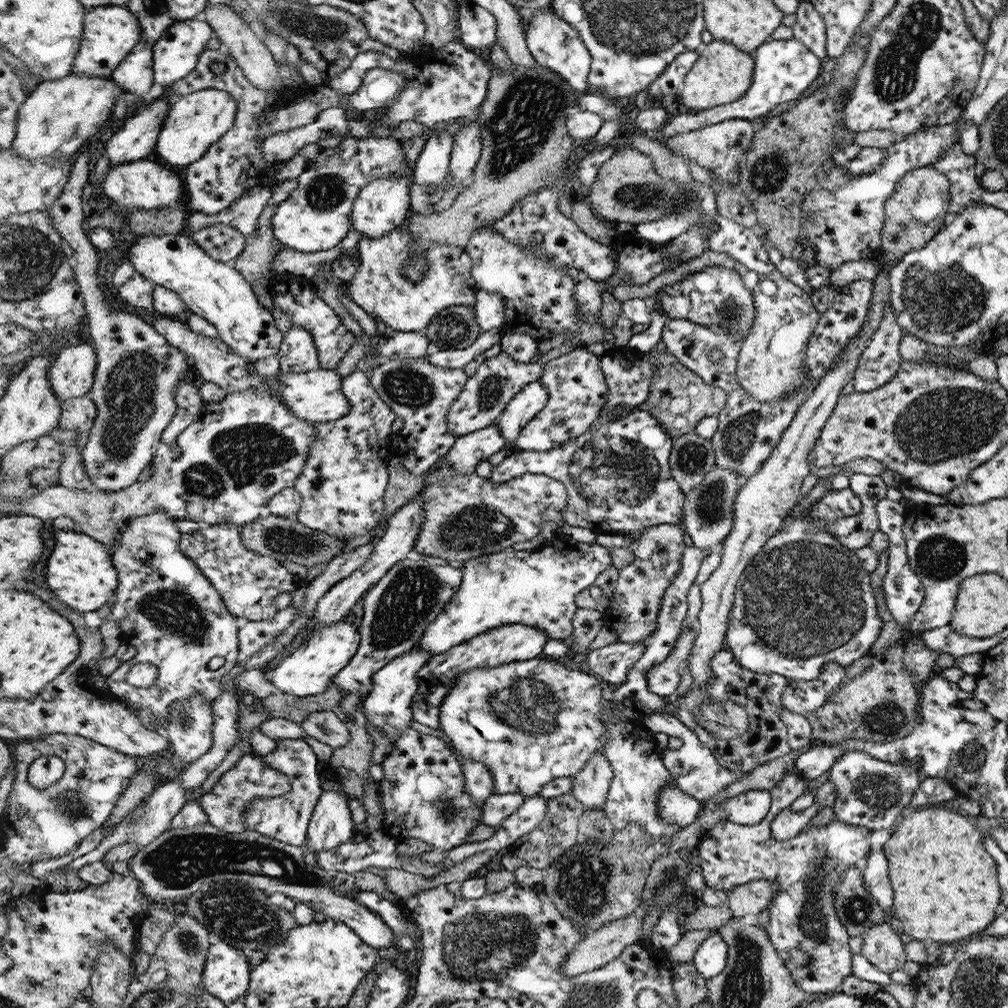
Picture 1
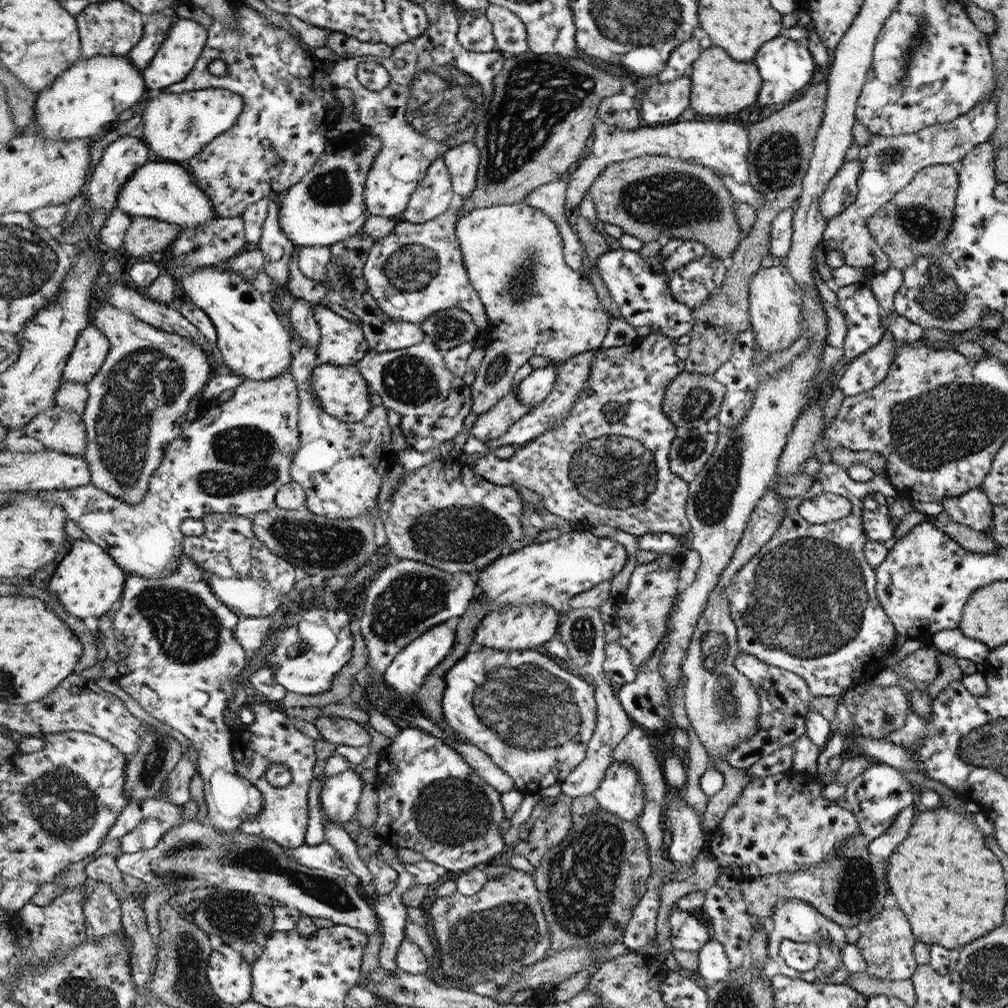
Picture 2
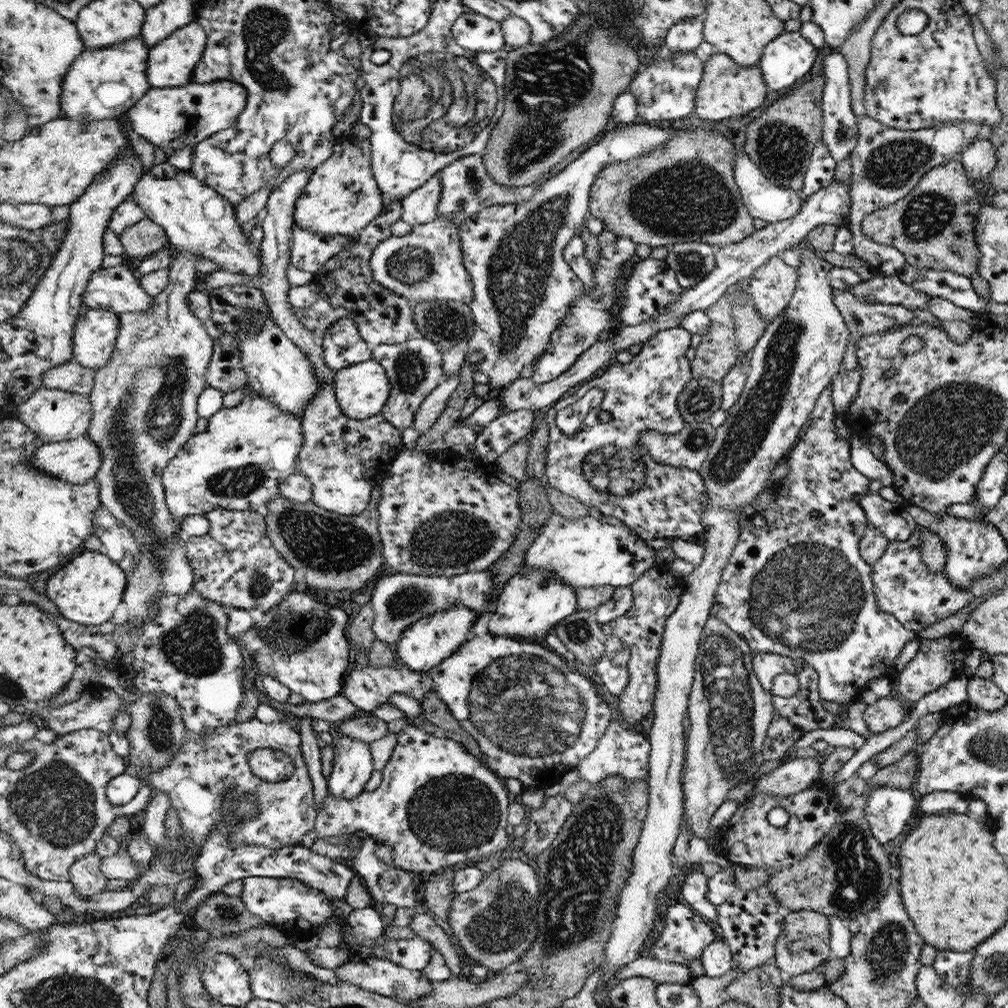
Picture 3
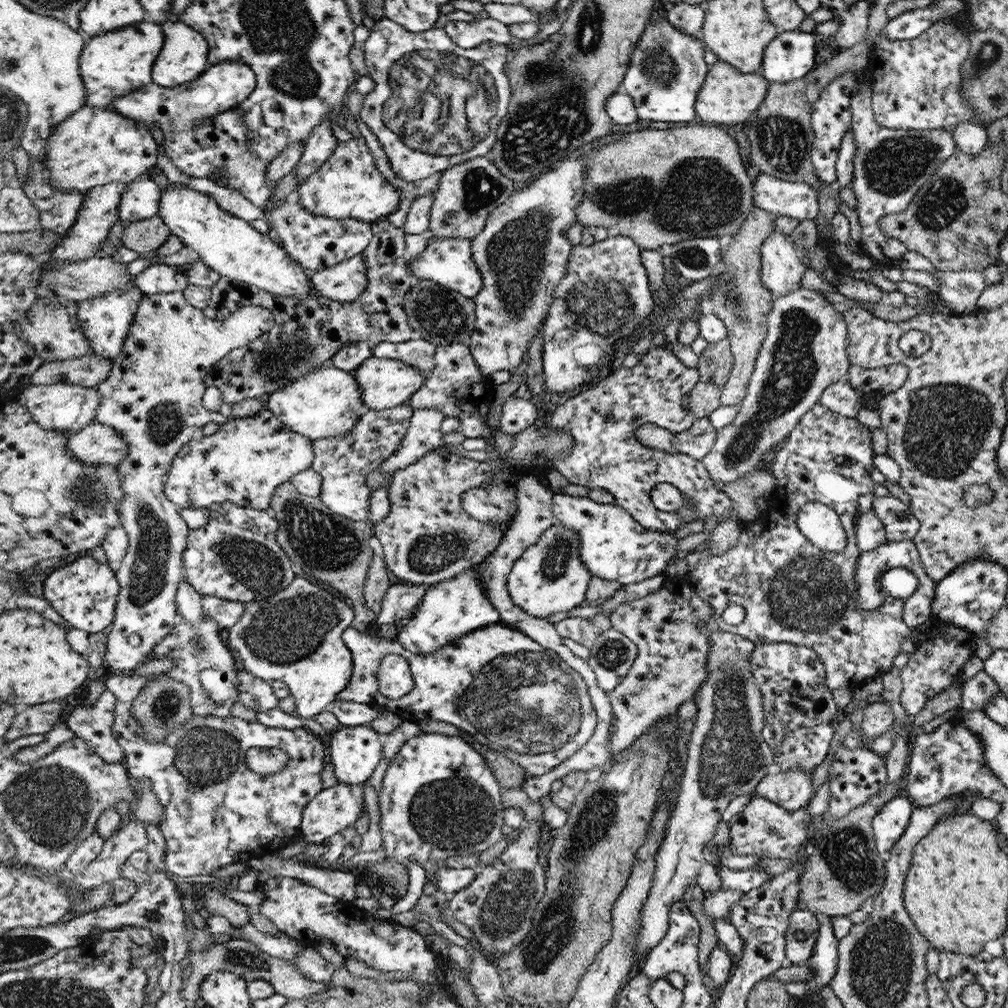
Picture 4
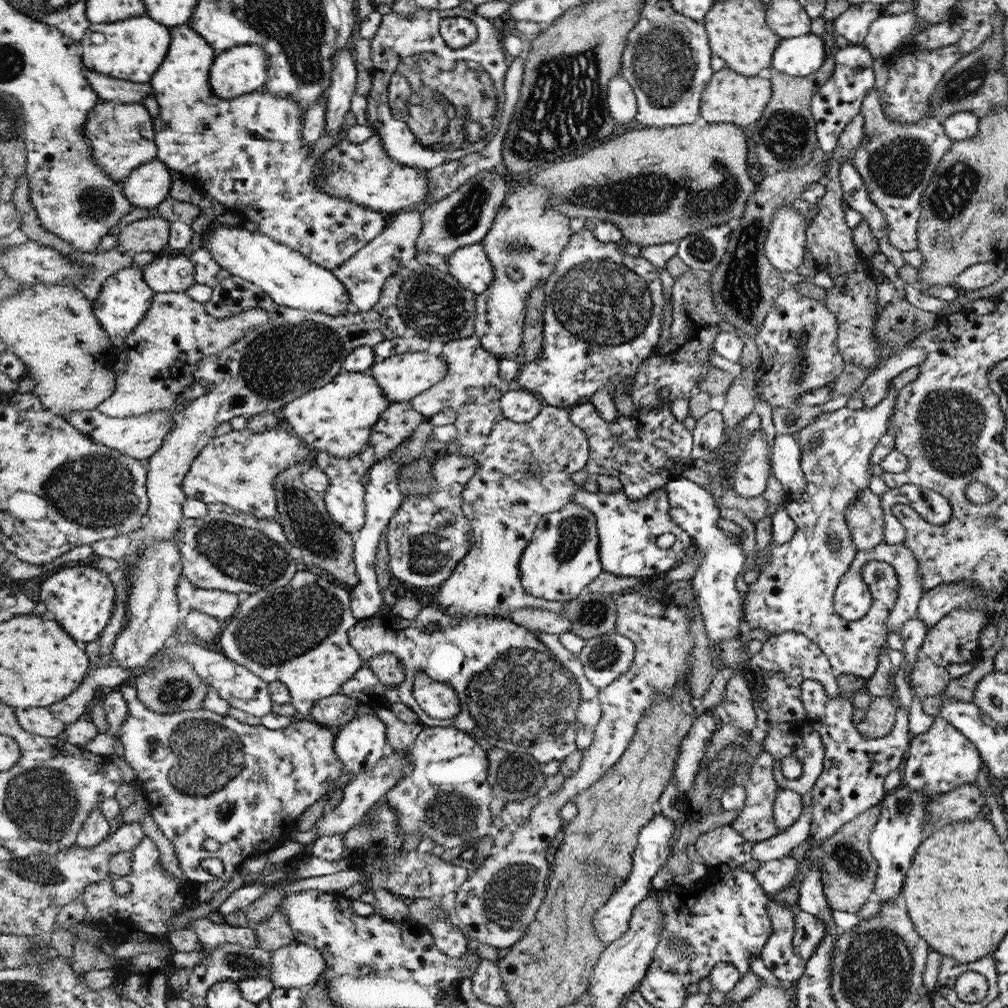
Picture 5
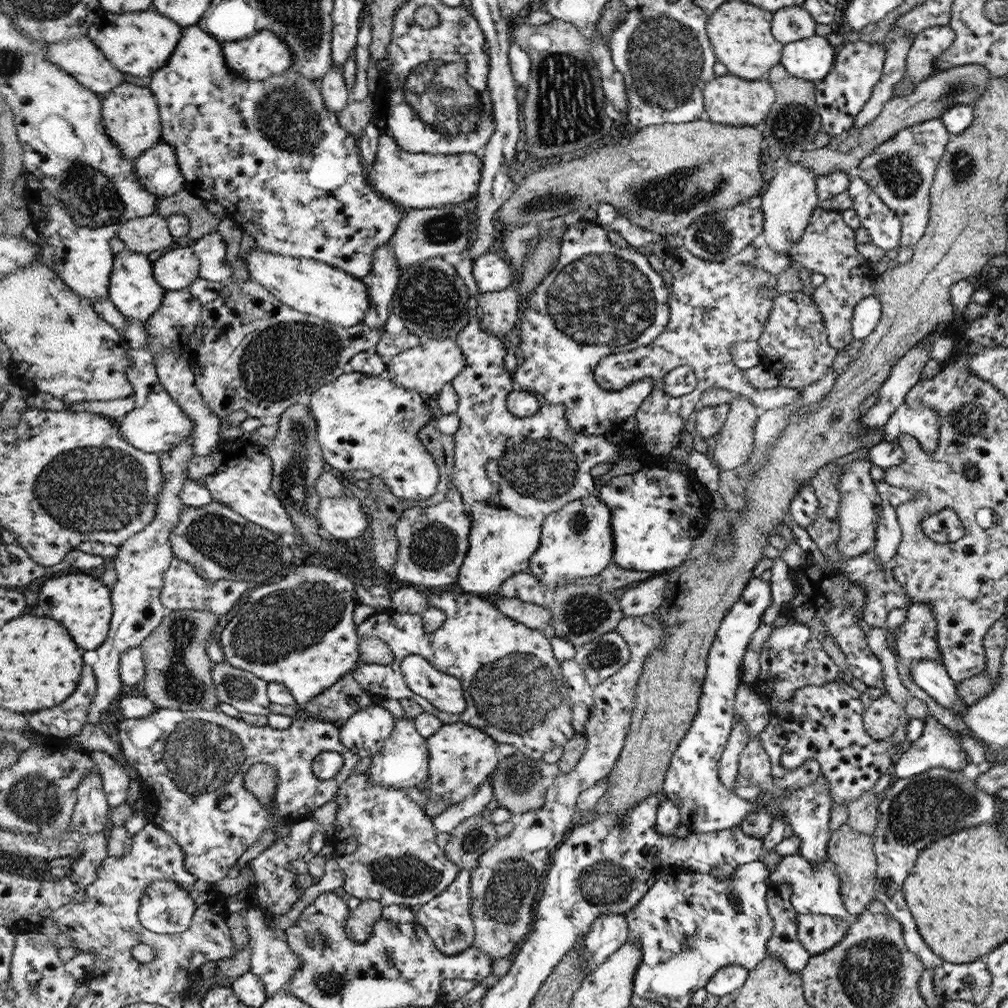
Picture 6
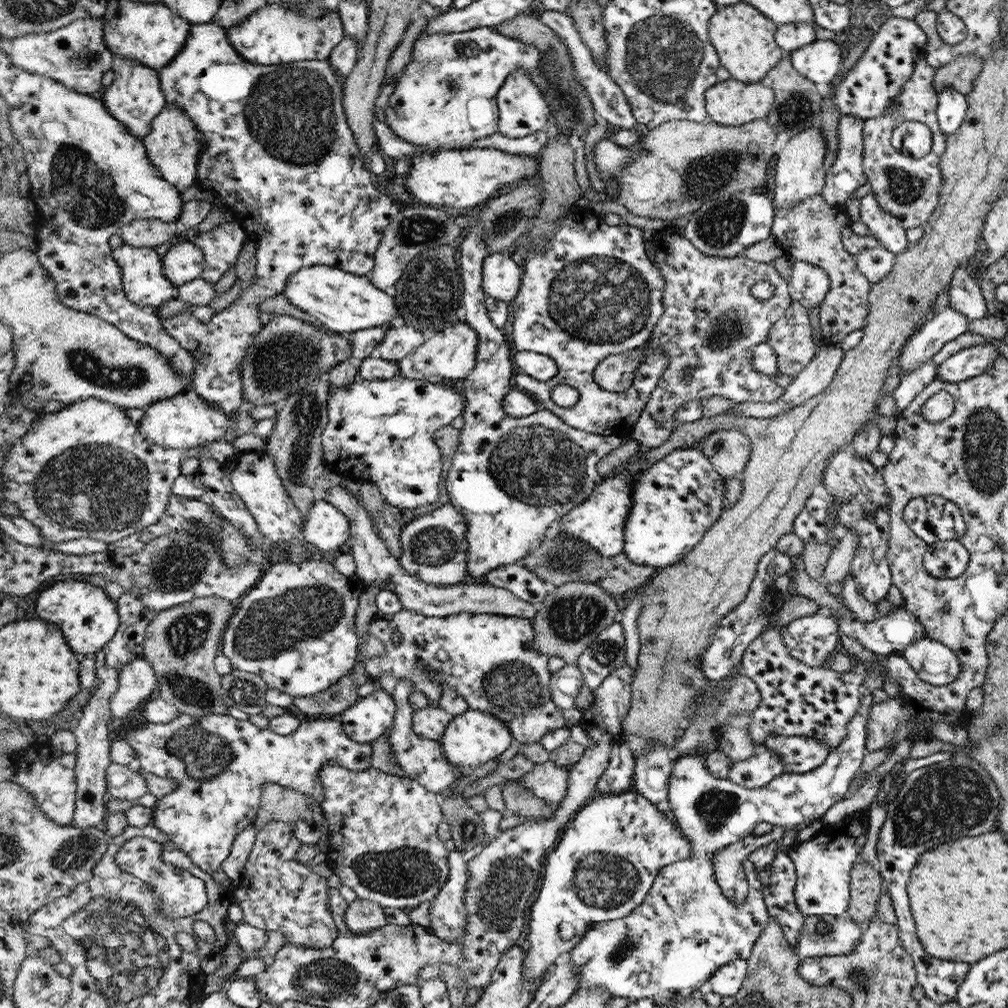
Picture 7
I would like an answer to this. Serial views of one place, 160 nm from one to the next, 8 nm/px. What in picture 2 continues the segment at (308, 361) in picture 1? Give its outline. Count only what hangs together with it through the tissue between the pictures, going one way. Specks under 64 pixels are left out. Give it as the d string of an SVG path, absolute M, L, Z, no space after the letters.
M295 298L294 305L292 305L292 308L290 309L291 327L293 328L293 332L297 334L293 336L293 357L295 356L298 346L304 346L305 344L307 344L307 346L317 346L321 339L321 329L317 325L316 319L314 318L313 308L311 306L312 302Z

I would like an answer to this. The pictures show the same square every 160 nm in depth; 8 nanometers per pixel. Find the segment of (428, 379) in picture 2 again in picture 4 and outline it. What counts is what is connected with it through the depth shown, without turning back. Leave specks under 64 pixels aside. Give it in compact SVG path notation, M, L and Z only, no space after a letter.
M415 336L406 342L378 343L373 348L373 356L381 359L396 358L415 366L427 379L436 367L436 344Z

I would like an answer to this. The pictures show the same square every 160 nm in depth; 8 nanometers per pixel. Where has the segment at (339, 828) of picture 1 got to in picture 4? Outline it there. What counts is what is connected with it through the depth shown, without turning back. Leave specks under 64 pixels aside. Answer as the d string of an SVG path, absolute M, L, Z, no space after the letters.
M367 724L346 727L329 733L328 755L334 764L334 774L340 784L362 785L369 782L383 756L382 736Z

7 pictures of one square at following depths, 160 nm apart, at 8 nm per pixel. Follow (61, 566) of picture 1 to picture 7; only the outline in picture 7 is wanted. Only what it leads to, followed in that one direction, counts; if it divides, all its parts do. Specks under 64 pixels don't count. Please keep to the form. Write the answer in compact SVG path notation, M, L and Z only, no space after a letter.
M58 581L40 594L37 610L42 619L64 628L64 632L68 632L68 640L72 640L72 648L86 654L86 657L94 656L108 642L115 640L121 628L119 605L105 588L90 581Z

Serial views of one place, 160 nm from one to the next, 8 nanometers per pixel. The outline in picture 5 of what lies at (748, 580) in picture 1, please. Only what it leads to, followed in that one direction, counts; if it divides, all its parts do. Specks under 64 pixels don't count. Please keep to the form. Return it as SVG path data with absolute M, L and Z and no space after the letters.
M888 387L887 396L876 407L853 410L847 406L832 412L823 412L799 430L794 437L797 439L801 450L800 466L804 473L806 489L802 496L787 496L785 508L797 530L793 538L788 542L776 546L772 541L770 548L770 562L762 566L762 552L756 550L756 565L760 567L760 576L755 582L745 585L744 590L744 624L751 629L766 631L770 636L783 633L800 633L810 641L816 643L826 655L829 663L837 674L854 674L856 677L869 680L876 668L878 668L878 656L882 654L882 648L886 648L886 636L888 628L886 621L895 608L899 594L899 581L892 565L876 560L868 562L862 570L862 578L870 588L872 603L870 610L856 622L844 620L835 608L836 591L844 575L850 570L855 561L855 554L851 530L846 520L846 509L858 501L862 490L870 486L872 474L870 460L879 440L887 434L889 420L899 398L899 391Z

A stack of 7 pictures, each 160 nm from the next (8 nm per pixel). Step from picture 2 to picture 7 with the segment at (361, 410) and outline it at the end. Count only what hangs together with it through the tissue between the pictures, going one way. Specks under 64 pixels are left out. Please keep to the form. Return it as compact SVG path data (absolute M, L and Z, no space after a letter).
M461 317L459 322L436 333L432 339L425 340L421 345L418 345L418 348L415 348L415 351L398 362L399 378L428 381L428 376L441 376L446 381L458 382L474 370L478 350L479 336L475 329Z

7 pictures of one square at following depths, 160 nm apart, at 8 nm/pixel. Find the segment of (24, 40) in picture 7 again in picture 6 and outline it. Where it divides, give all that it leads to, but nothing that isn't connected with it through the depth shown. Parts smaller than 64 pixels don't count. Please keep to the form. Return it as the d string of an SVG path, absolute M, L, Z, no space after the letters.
M90 34L86 37L80 37L80 39L72 39L72 41L52 43L52 47L48 49L48 59L54 61L56 66L60 66L64 72L72 74L80 84L84 84L98 94L112 93L116 88L128 83L126 74L106 57L100 46L96 45L96 42L90 38Z

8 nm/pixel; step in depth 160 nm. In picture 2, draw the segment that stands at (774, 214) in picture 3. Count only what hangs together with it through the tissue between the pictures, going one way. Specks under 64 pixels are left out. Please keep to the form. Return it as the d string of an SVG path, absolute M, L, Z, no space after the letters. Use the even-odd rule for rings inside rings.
M726 119L721 121L685 120L679 123L660 124L659 126L640 127L636 130L620 130L598 120L592 131L592 150L580 164L576 172L567 179L567 197L565 215L568 219L575 218L583 196L588 192L596 177L610 164L632 158L659 155L680 159L690 164L699 164L711 168L739 201L751 204L755 210L767 205L765 196L754 190L749 181L748 168L749 136L740 125ZM525 202L477 208L461 215L455 232L463 251L472 288L486 308L489 324L486 328L485 355L471 384L471 412L485 414L513 390L520 367L532 356L545 356L551 363L560 363L572 356L602 346L611 326L590 278L567 264L563 252L563 235L558 224L538 208Z

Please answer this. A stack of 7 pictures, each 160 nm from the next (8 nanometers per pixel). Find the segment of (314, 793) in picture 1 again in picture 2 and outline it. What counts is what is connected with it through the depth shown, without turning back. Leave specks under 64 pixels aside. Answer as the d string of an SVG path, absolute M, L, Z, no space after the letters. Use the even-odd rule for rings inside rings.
M265 703L250 705L255 714L252 724L240 726L235 731L235 769L241 779L250 781L261 793L263 805L256 819L241 822L240 829L245 833L270 839L288 848L298 848L304 844L308 826L308 788L315 774L316 756L314 739L306 736L282 710L270 709ZM273 763L283 764L291 773L291 781L284 788L276 788L267 780L268 767Z

